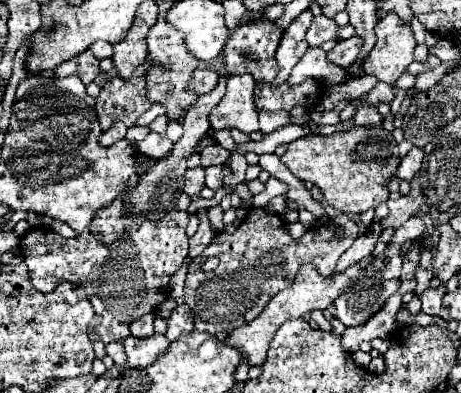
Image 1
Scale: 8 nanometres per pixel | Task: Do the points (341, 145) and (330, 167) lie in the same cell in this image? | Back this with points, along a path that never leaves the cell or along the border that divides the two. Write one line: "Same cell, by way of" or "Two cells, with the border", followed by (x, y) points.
Same cell, by way of (341, 154)

